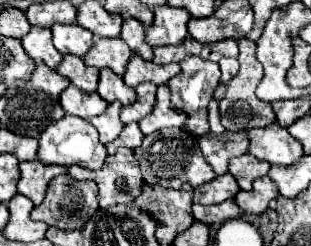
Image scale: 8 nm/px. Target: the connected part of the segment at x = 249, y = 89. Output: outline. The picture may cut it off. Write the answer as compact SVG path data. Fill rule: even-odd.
M249 38L239 40L239 64L241 64L239 74L227 82L227 92L225 92L225 98L221 100L221 122L223 122L223 126L231 132L243 132L243 130L249 130L249 128L273 124L275 114L271 110L271 104L261 102L255 96L255 88L263 78L263 66L257 62L255 42L249 40Z

